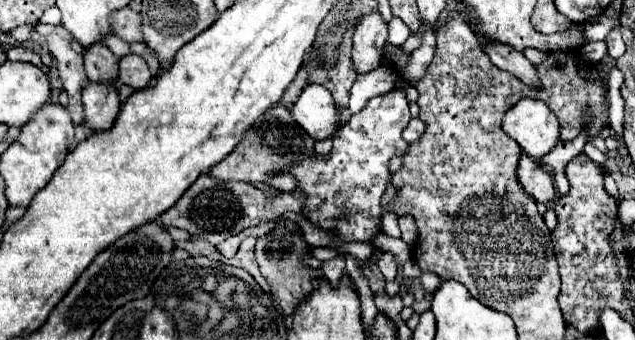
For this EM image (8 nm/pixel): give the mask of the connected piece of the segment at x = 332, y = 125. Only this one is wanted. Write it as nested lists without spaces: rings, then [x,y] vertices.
[[[320,84],[304,86],[290,114],[314,140],[332,138],[340,126],[332,94]]]

